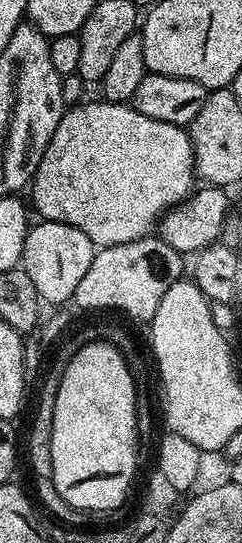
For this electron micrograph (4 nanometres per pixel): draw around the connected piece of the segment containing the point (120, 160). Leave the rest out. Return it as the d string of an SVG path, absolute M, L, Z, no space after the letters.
M85 102L82 106L66 109L59 120L59 128L55 128L55 136L51 136L51 144L47 144L47 152L43 152L43 160L39 160L39 168L33 173L31 191L33 190L33 206L37 209L36 217L46 222L67 224L71 228L79 228L83 236L93 242L94 247L104 248L115 244L127 244L140 238L148 238L158 229L161 216L166 210L186 201L195 190L195 159L193 157L193 141L189 138L186 127L175 124L163 124L163 120L151 120L151 116L143 116L133 109L132 105L119 102Z

